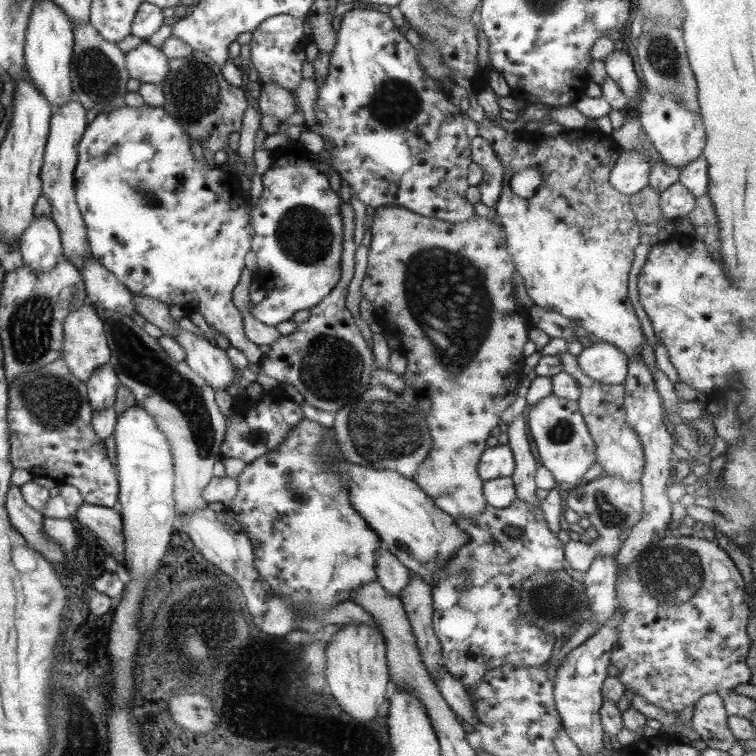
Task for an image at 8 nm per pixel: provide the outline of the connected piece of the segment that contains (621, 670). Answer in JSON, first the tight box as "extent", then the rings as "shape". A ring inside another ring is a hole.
{"extent":[610,534,752,713],"shape":[[[671,534],[659,540],[656,543],[650,543],[636,558],[626,565],[618,564],[616,558],[616,592],[617,592],[617,608],[623,610],[623,615],[618,624],[618,640],[613,646],[612,658],[610,665],[618,669],[616,678],[624,684],[626,690],[632,690],[635,696],[642,697],[658,709],[666,711],[666,713],[680,713],[688,706],[694,706],[702,696],[712,692],[730,692],[733,691],[738,684],[749,683],[752,672],[747,666],[749,651],[751,648],[751,640],[747,634],[748,619],[750,616],[750,608],[744,598],[744,579],[742,574],[734,565],[728,553],[720,547],[715,540],[709,537],[699,538],[696,536],[673,537]]]}

